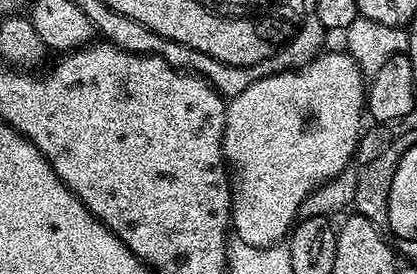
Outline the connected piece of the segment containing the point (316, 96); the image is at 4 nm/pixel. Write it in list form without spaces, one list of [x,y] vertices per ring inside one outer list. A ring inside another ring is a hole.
[[[345,51],[340,53],[322,52],[314,61],[309,61],[300,69],[289,69],[286,73],[276,73],[270,77],[259,79],[247,87],[239,95],[228,98],[225,106],[225,130],[223,131],[223,151],[227,162],[228,172],[231,174],[231,188],[233,191],[233,220],[231,222],[232,232],[236,240],[247,243],[251,247],[267,247],[276,245],[286,240],[291,226],[298,220],[301,213],[302,203],[309,198],[310,193],[330,181],[333,177],[339,176],[343,170],[350,168],[357,152],[357,144],[363,132],[361,125],[361,113],[367,109],[367,81],[357,65],[355,59]]]

